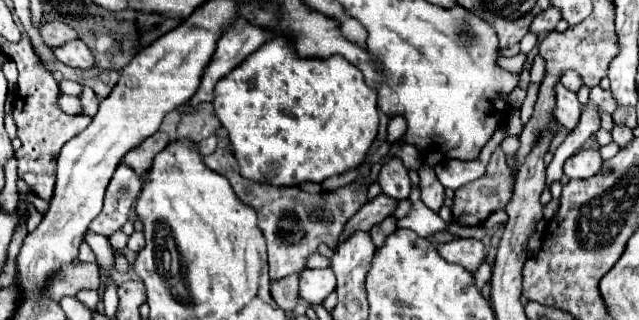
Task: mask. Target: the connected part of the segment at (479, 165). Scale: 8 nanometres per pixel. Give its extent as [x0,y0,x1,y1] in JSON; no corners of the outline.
[435,124,509,190]

